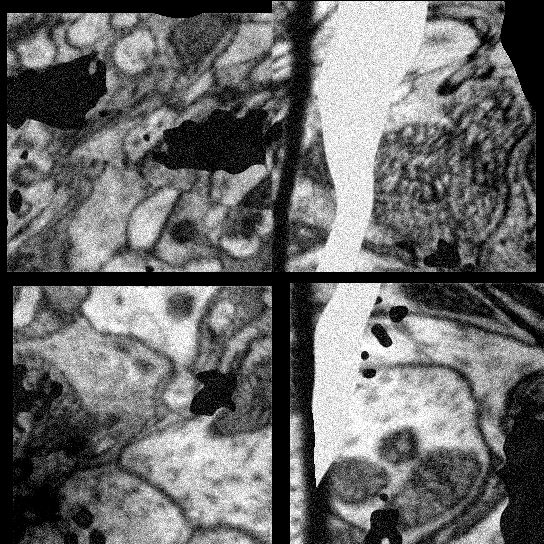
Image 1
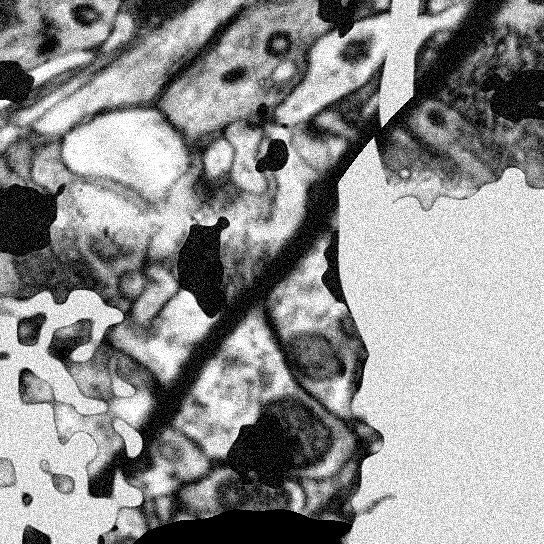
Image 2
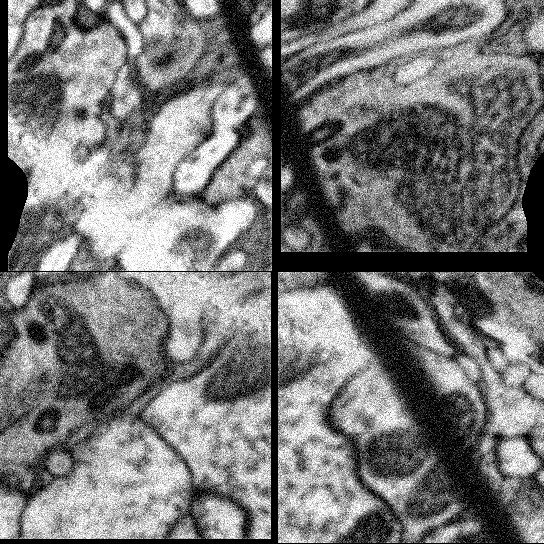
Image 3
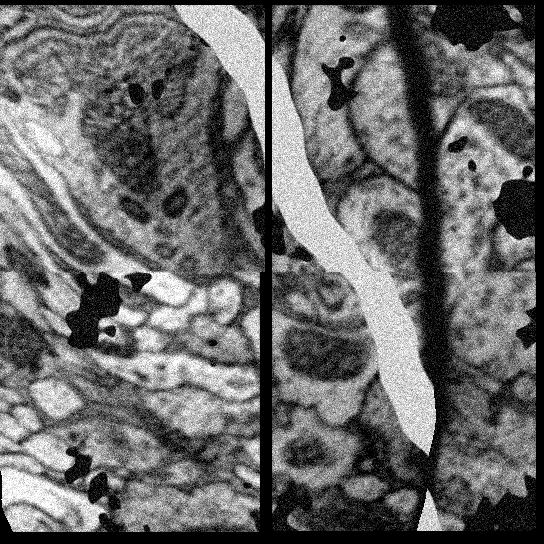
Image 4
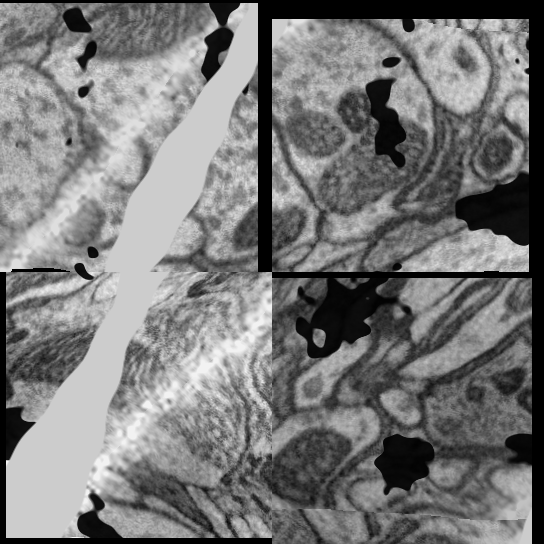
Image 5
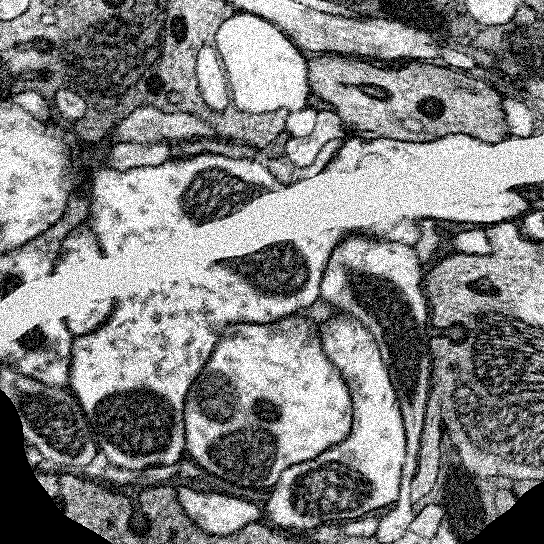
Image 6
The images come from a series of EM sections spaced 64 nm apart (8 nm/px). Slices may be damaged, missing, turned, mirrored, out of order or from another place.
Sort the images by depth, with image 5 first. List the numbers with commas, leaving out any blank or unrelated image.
5, 4, 3, 1, 2, 6

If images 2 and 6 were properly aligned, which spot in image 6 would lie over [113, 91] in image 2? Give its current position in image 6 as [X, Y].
[294, 17]

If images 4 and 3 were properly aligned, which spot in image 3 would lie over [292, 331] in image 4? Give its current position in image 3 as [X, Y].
[221, 236]

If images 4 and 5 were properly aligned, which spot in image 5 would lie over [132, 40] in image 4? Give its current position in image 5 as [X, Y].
[230, 406]

